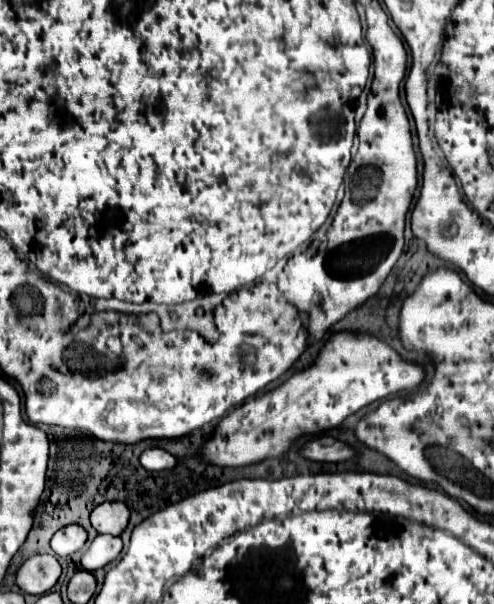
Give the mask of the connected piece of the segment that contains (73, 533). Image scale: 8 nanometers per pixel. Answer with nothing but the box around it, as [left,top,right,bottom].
[51,524,87,558]

